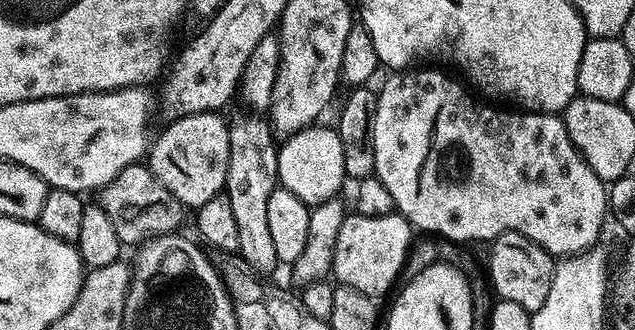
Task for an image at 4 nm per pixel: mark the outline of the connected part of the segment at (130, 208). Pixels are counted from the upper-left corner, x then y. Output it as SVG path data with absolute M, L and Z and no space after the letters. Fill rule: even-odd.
M139 162L126 166L116 178L98 192L98 203L106 210L110 222L118 230L125 245L143 245L153 239L154 234L172 234L184 220L186 209L184 203L174 196L162 184L147 163Z

